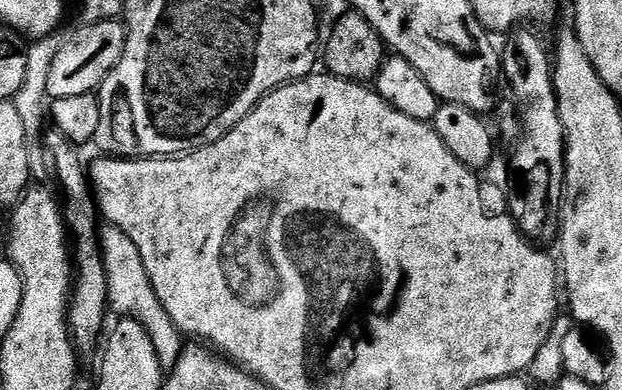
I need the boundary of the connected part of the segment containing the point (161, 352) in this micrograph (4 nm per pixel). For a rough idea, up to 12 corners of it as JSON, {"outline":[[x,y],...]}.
{"outline":[[106,224],[99,250],[107,305],[150,336],[162,370],[184,338],[148,279],[136,244]]}

